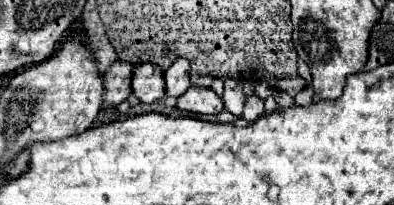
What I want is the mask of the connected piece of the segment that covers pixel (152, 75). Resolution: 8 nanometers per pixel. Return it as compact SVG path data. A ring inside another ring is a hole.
M148 62L136 66L134 74L132 74L132 94L144 104L152 104L152 102L164 98L166 86L164 86L162 70Z

